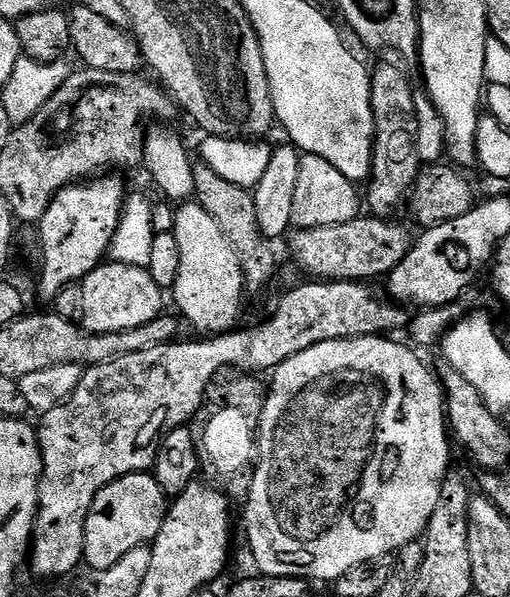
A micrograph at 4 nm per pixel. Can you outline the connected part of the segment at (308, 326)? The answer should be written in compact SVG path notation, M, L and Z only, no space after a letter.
M307 281L311 283L300 282L298 285L287 289L287 292L279 299L279 304L275 307L275 312L264 321L260 327L251 327L248 331L239 331L232 329L225 335L216 335L214 337L196 338L196 343L183 343L176 341L174 343L162 343L157 345L157 349L144 349L141 353L129 353L129 357L117 357L117 361L102 363L96 367L87 367L84 370L81 381L77 385L75 392L69 396L64 403L58 403L53 409L42 412L40 423L37 423L37 434L39 437L39 448L43 458L43 477L39 481L39 511L35 515L35 533L33 536L33 546L29 552L29 568L39 579L63 579L66 575L74 573L83 563L83 550L85 549L85 521L89 517L89 509L93 509L93 501L105 485L117 481L126 475L137 475L147 473L155 466L155 458L159 452L159 442L163 440L173 429L186 427L192 421L191 418L205 406L207 398L207 386L224 369L234 369L239 373L260 373L259 371L274 372L276 367L281 366L289 357L297 357L297 353L305 353L305 349L313 349L313 345L321 345L325 341L341 341L342 339L356 339L366 335L377 335L380 337L390 336L391 331L399 331L408 326L409 315L400 304L394 301L388 301L382 294L378 295L374 291L374 286L368 285L363 281Z

